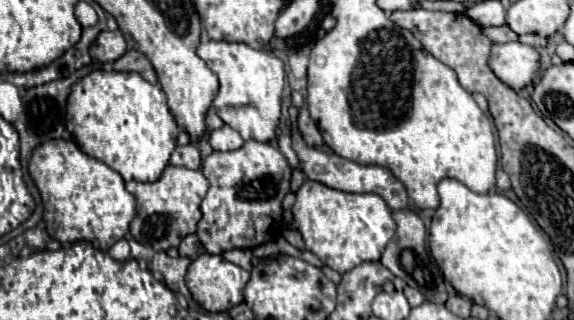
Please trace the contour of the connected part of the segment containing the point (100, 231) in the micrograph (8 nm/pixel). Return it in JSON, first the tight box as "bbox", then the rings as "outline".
{"bbox":[28,140,136,252],"outline":[[[50,140],[34,148],[28,172],[36,182],[42,204],[46,230],[58,242],[86,240],[94,248],[106,252],[112,244],[126,236],[136,216],[136,200],[126,192],[122,176],[104,162],[84,154],[72,140]]]}

